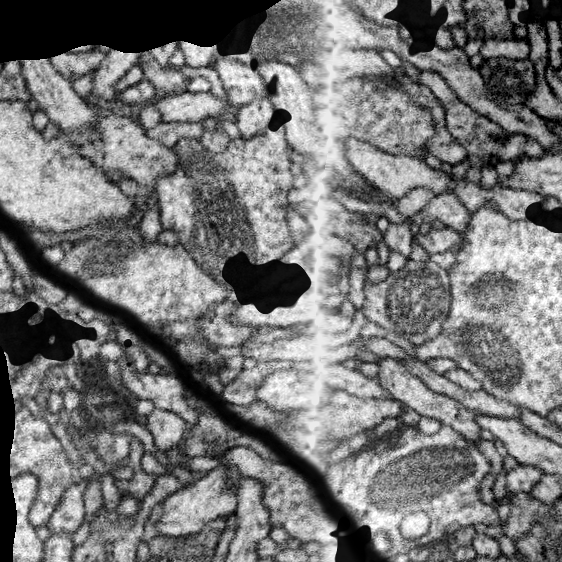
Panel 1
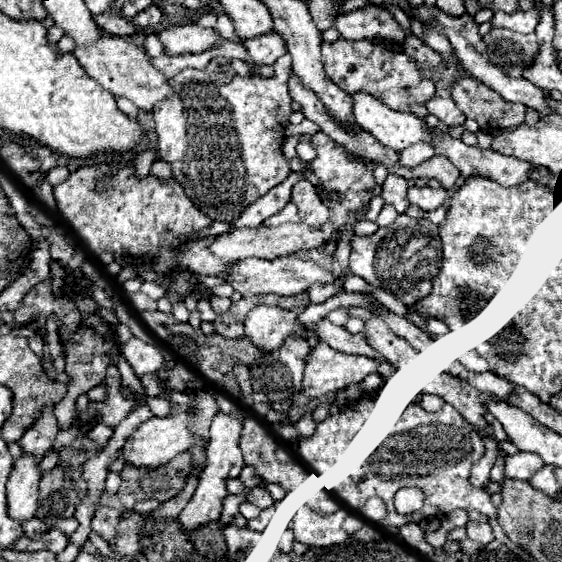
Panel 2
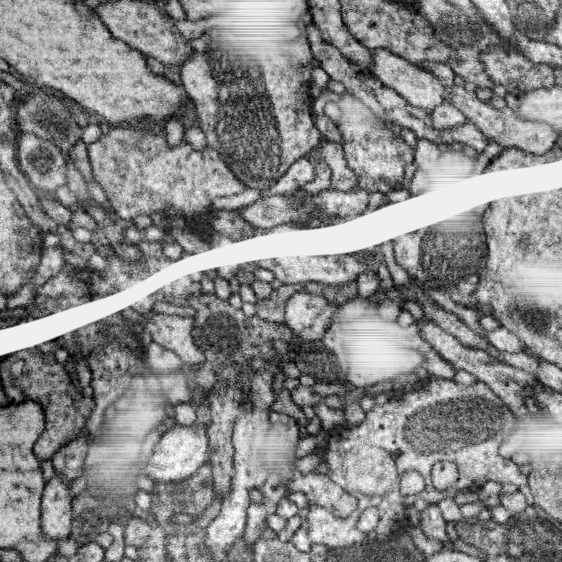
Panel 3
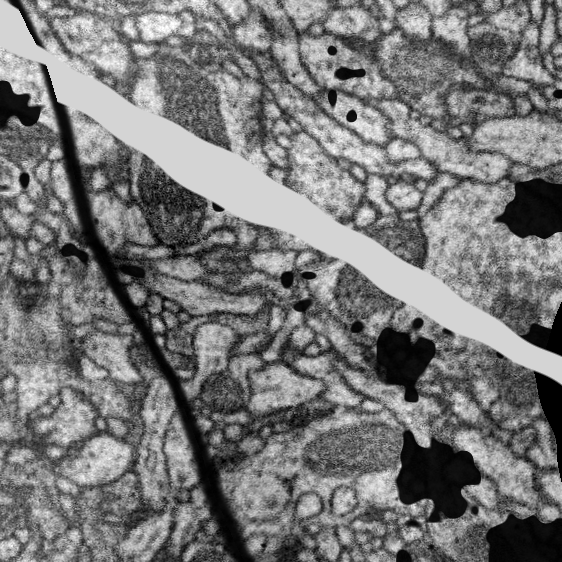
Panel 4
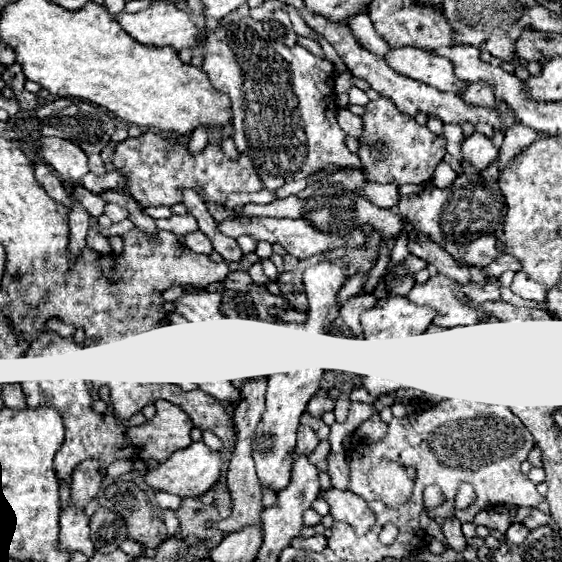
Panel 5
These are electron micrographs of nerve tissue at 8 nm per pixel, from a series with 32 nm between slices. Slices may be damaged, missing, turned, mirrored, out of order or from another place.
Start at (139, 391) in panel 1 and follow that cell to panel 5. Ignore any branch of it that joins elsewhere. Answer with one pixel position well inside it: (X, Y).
(203, 310)

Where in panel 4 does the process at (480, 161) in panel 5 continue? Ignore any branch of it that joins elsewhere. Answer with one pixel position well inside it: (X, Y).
(402, 194)

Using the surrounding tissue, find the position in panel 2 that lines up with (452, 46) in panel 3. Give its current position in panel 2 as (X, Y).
(428, 85)

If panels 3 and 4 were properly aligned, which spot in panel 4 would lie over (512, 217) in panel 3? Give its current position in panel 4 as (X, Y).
(453, 223)

